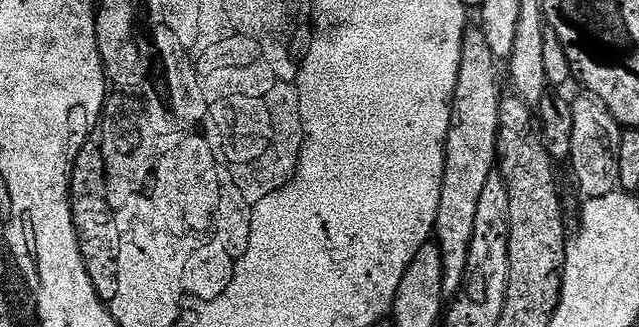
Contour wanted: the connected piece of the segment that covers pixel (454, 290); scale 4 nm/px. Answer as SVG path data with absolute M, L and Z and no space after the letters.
M471 25L463 32L461 45L461 63L457 73L455 96L451 102L451 124L447 134L447 148L445 149L445 173L441 185L441 205L437 205L437 221L433 242L441 249L441 269L443 270L443 298L450 301L458 295L465 273L469 265L469 245L473 241L473 224L477 217L477 201L485 189L485 181L493 174L497 167L497 152L495 138L499 135L499 83L495 80L495 66L497 60L493 49L489 49L489 41L485 41L482 26Z

